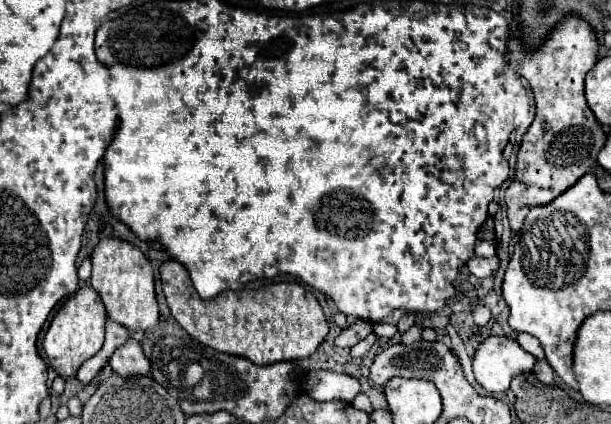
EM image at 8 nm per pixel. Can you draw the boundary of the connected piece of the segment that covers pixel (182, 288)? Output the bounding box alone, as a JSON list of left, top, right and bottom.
[160,260,328,366]

